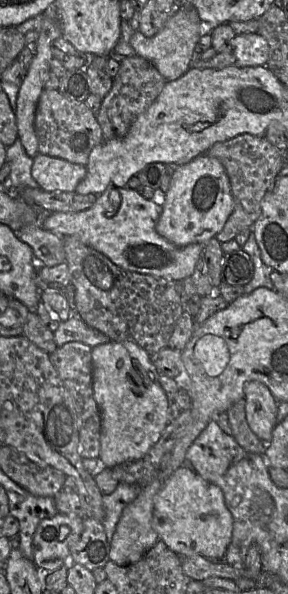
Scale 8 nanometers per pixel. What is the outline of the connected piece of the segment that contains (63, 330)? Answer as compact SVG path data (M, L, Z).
M75 314L59 323L58 328L53 333L53 338L57 347L69 342L80 342L93 348L109 341L107 336L88 327Z

